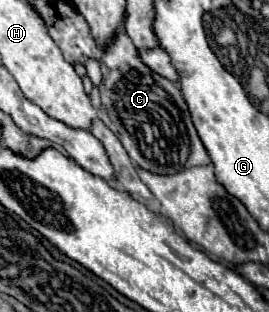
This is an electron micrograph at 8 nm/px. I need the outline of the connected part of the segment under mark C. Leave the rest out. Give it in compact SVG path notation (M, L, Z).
M124 30L118 32L118 36L114 36L112 46L102 56L102 74L104 74L104 80L100 84L102 108L98 110L98 118L120 138L132 162L136 162L140 168L150 170L154 174L176 174L192 166L210 164L210 156L190 120L190 112L180 88L174 82L166 80L164 76L158 76L156 72L152 72L140 60L136 46L132 44L132 40L126 36Z

